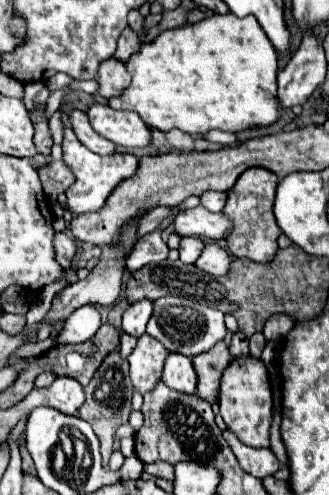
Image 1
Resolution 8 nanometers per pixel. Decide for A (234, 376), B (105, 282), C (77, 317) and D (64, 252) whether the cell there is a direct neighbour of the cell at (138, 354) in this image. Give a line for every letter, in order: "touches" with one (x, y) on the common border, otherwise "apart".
A: apart
B: apart
C: apart
D: apart

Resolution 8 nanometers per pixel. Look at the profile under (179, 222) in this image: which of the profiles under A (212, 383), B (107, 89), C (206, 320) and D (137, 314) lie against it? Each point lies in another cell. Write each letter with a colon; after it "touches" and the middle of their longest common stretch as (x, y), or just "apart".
A: apart
B: apart
C: apart
D: apart

